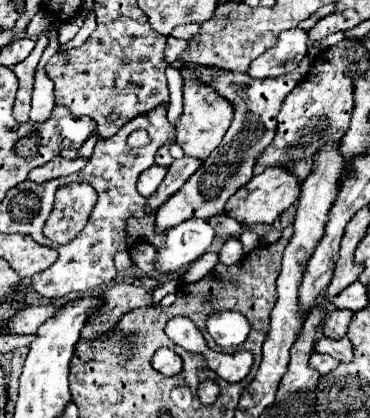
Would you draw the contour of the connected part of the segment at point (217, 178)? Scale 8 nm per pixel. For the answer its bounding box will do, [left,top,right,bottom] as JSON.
[155,54,315,234]

